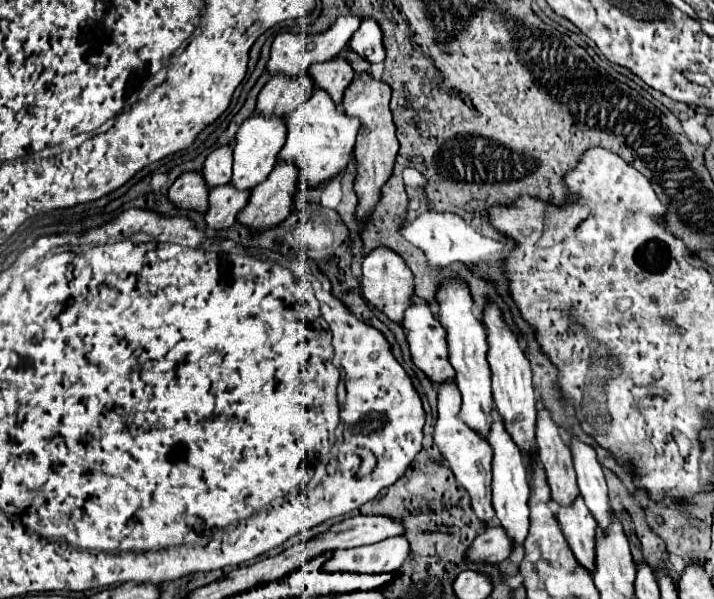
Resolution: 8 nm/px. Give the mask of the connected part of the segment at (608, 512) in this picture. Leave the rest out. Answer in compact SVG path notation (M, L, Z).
M572 438L570 444L572 444L574 468L578 474L580 496L584 498L598 526L606 532L608 526L612 524L612 506L608 500L608 488L606 488L602 466L596 460L594 448L590 448L584 442L578 442L576 438Z

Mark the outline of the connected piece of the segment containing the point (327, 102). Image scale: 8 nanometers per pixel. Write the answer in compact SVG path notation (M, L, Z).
M312 90L310 98L300 106L288 120L288 138L284 148L278 154L278 160L286 160L298 166L300 172L300 186L304 192L310 192L316 186L328 184L336 178L346 166L348 156L354 150L356 134L360 122L356 118L348 118L344 112L336 108L332 98L324 90Z

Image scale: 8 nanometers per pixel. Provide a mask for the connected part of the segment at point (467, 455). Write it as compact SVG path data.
M444 384L438 388L438 420L434 426L434 444L440 448L442 456L448 460L458 484L462 488L466 488L466 492L470 494L470 502L472 502L472 510L476 512L478 520L484 526L494 526L496 522L496 512L492 508L492 448L490 444L480 438L466 422L462 422L458 418L460 414L460 392L456 388L456 384Z

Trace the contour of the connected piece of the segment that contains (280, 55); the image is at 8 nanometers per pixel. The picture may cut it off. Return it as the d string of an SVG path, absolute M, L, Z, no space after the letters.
M342 16L336 20L336 24L332 28L328 28L326 32L318 34L318 36L296 36L296 34L280 34L274 38L272 42L272 50L270 50L270 60L268 60L268 72L270 76L300 76L308 72L308 66L312 64L320 64L320 62L328 62L332 60L350 40L350 36L358 30L360 26L360 18L356 16Z

